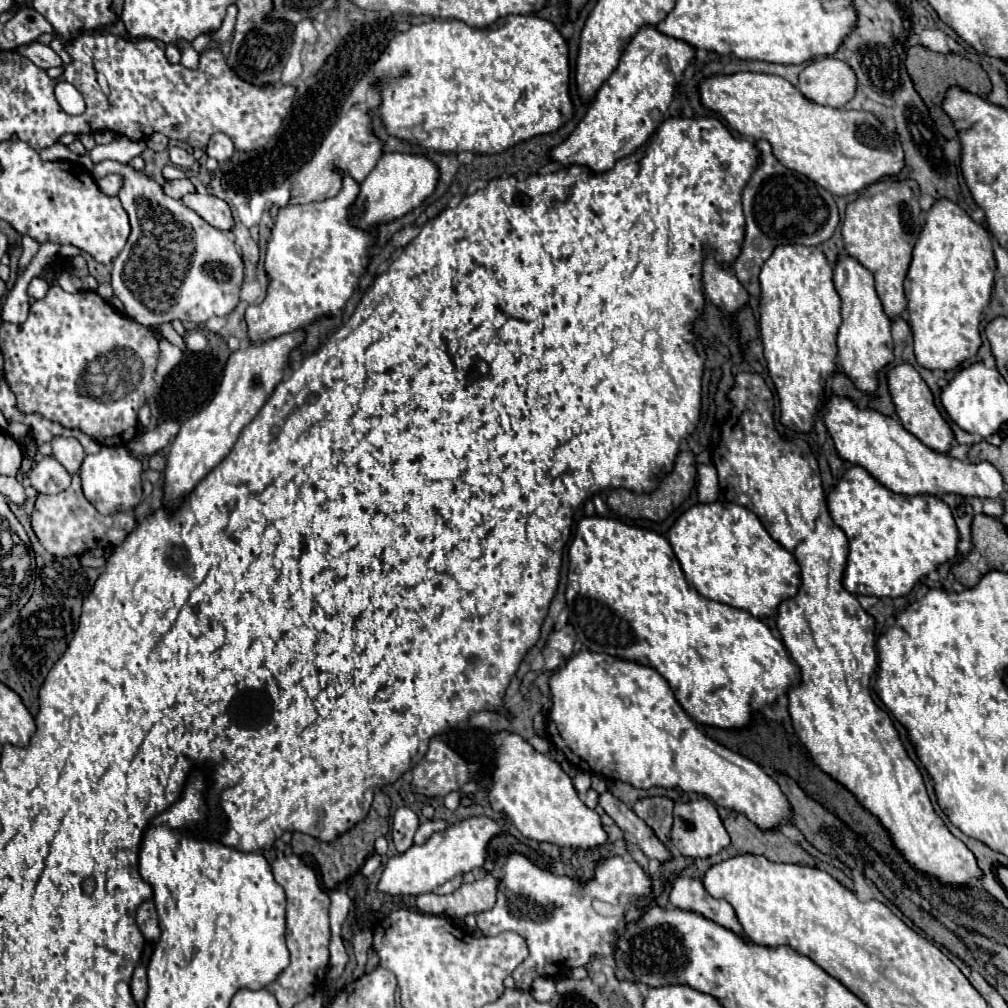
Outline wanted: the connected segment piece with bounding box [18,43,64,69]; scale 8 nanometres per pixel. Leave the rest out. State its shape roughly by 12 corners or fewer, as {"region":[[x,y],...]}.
{"region":[[42,43],[20,47],[42,69],[62,67],[62,59]]}

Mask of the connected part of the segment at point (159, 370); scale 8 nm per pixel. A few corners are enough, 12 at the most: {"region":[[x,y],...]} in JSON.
{"region":[[160,339],[158,377],[166,377],[182,359],[182,351]]}

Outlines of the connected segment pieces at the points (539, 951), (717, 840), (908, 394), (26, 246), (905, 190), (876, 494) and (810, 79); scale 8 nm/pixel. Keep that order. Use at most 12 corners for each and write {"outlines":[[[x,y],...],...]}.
{"outlines":[[[610,857],[580,883],[506,859],[486,937],[518,933],[536,977],[614,955],[614,931],[652,893],[632,859]],[[708,799],[674,805],[670,843],[706,859],[730,837]],[[908,363],[888,373],[888,387],[906,431],[938,453],[954,431],[932,391]],[[27,235],[21,236],[22,255],[18,274],[26,269],[40,244]],[[880,181],[846,207],[846,253],[890,321],[924,227],[920,187]],[[864,467],[830,491],[844,587],[902,597],[958,553],[950,507]],[[814,59],[798,89],[812,101],[844,107],[856,93],[854,69]]]}

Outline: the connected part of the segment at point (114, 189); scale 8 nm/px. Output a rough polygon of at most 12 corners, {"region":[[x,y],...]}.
{"region":[[120,175],[98,179],[98,187],[106,195],[120,191]]}

